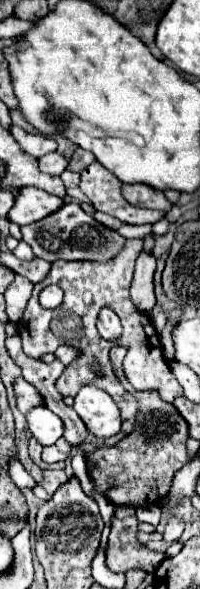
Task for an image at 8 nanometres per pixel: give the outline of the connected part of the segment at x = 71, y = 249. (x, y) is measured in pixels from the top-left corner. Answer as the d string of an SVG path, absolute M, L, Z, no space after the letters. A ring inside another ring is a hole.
M77 202L65 204L59 212L49 214L47 218L23 226L23 242L27 242L37 258L43 258L47 262L55 260L89 260L89 262L107 262L113 260L125 246L125 238L103 224L99 224L93 216L89 216Z

